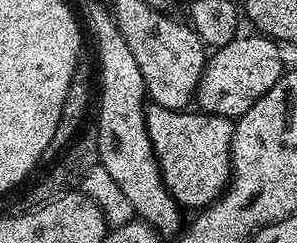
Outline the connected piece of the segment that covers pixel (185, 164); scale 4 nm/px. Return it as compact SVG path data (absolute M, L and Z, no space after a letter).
M151 103L147 107L147 132L155 150L155 160L159 162L159 172L163 175L163 183L167 186L168 193L175 198L180 208L202 209L208 203L214 203L227 190L227 185L231 181L232 130L232 120L220 115L200 113L195 109L170 111L156 103Z

